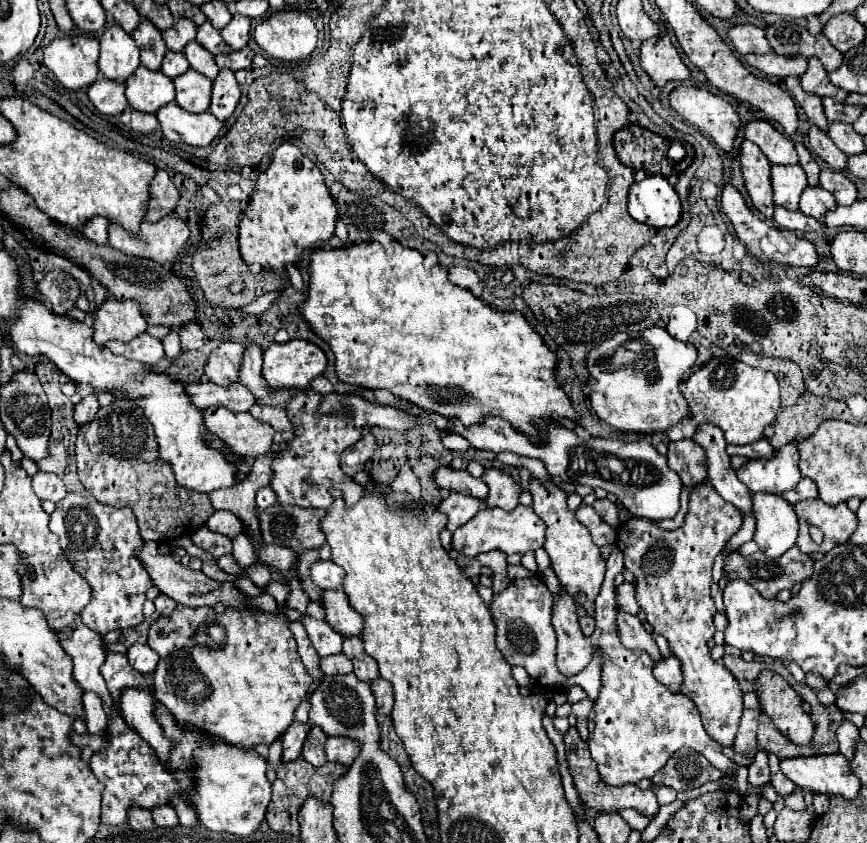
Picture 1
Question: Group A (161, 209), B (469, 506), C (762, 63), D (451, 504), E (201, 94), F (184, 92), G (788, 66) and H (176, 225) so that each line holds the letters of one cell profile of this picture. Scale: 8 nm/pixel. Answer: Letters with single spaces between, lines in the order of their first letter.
A
B D
C G
E F
H

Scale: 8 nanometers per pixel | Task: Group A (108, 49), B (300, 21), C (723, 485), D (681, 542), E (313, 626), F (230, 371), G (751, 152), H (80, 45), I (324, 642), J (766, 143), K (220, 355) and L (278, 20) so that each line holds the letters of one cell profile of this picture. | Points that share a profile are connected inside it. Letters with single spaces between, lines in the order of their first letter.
A
B L
C
D
E I
F K
G
H
J

